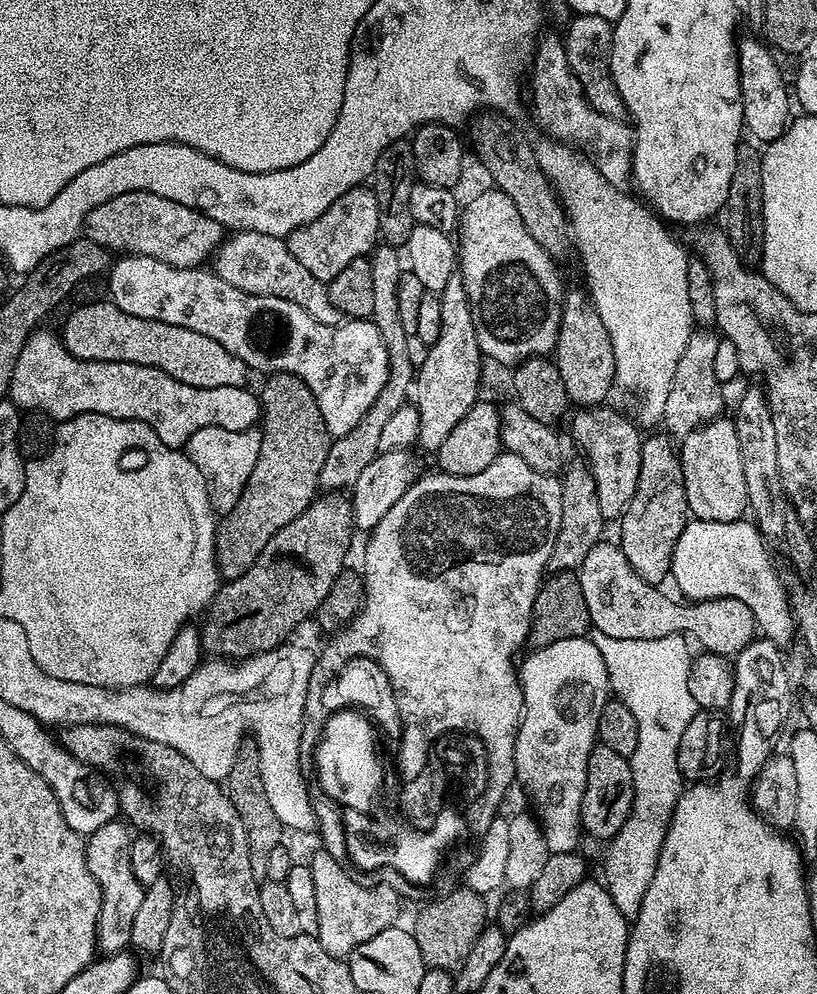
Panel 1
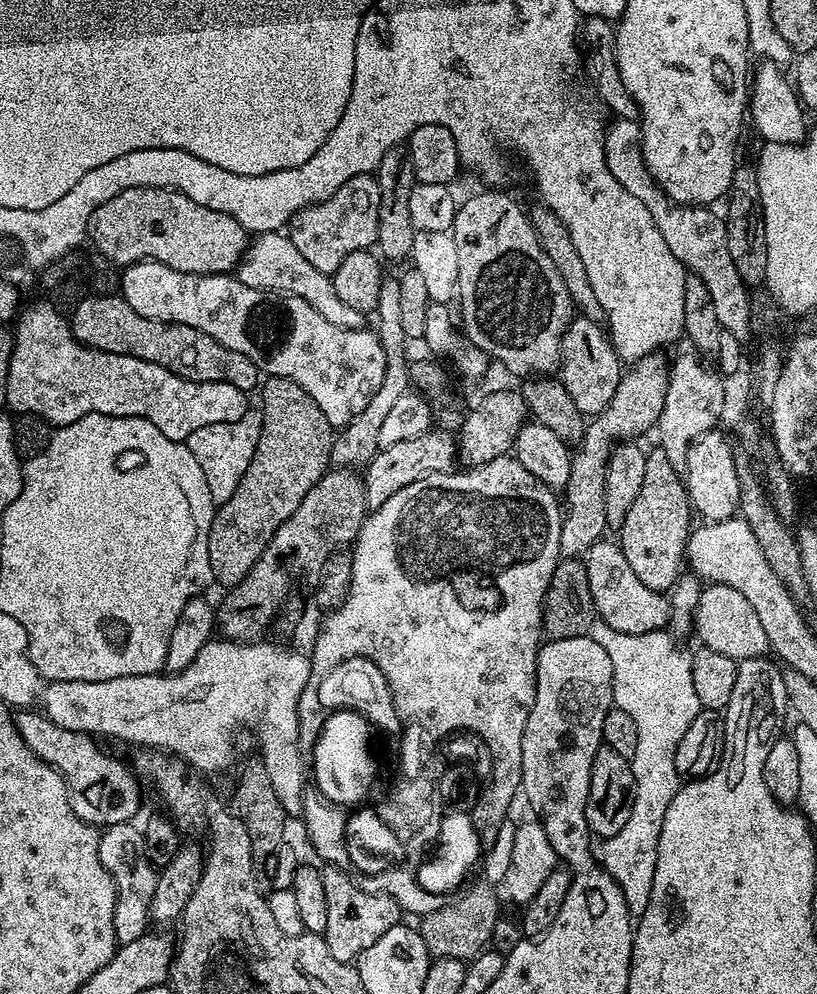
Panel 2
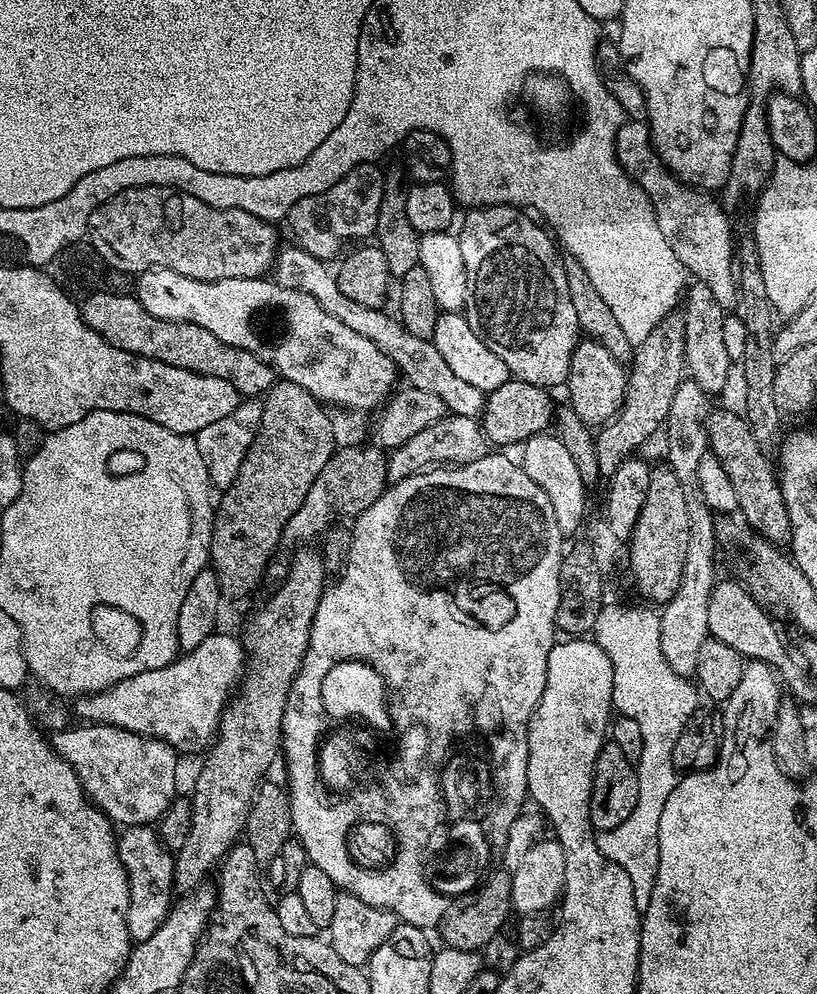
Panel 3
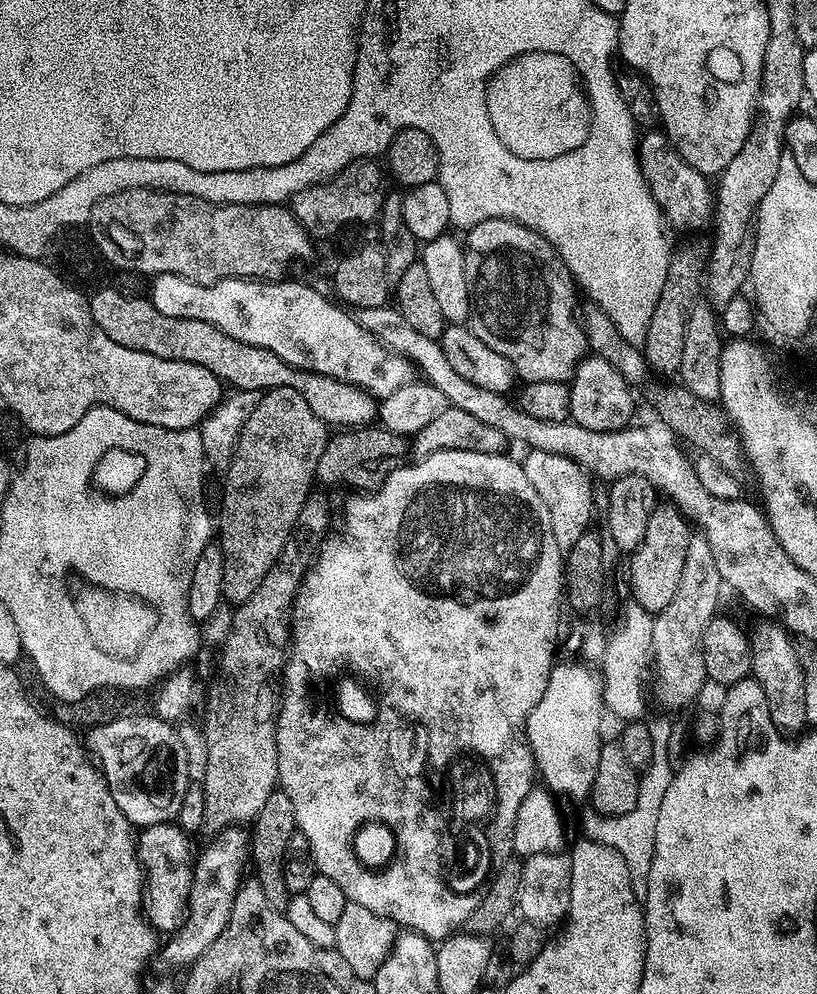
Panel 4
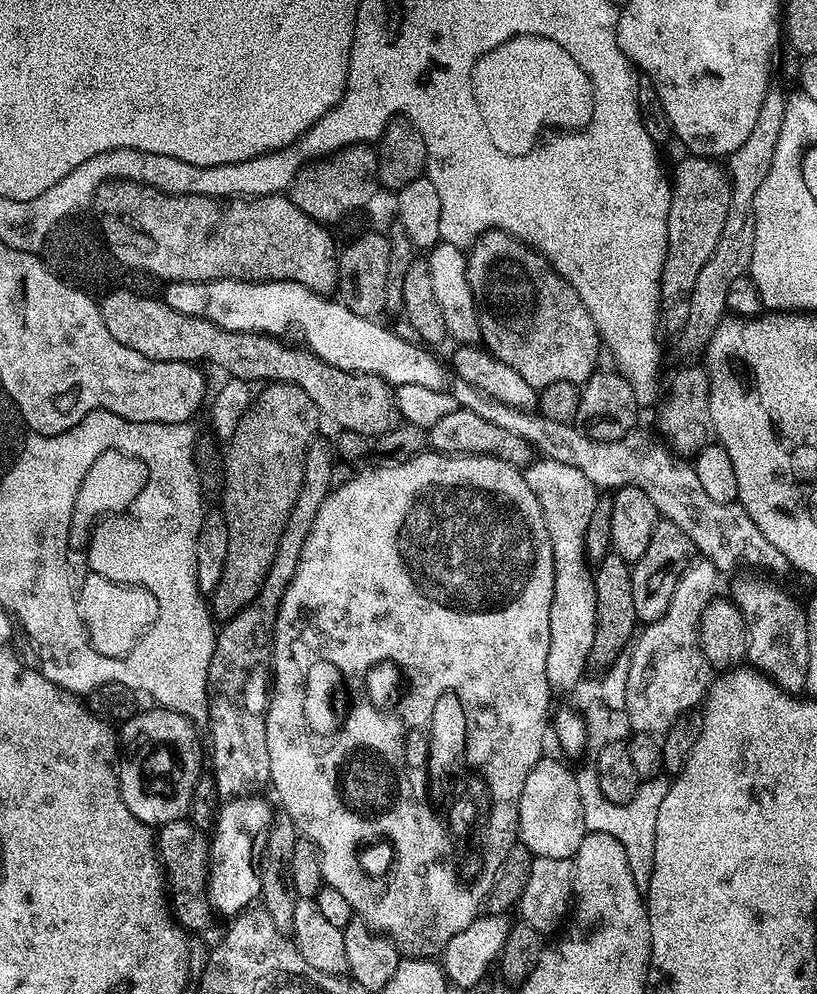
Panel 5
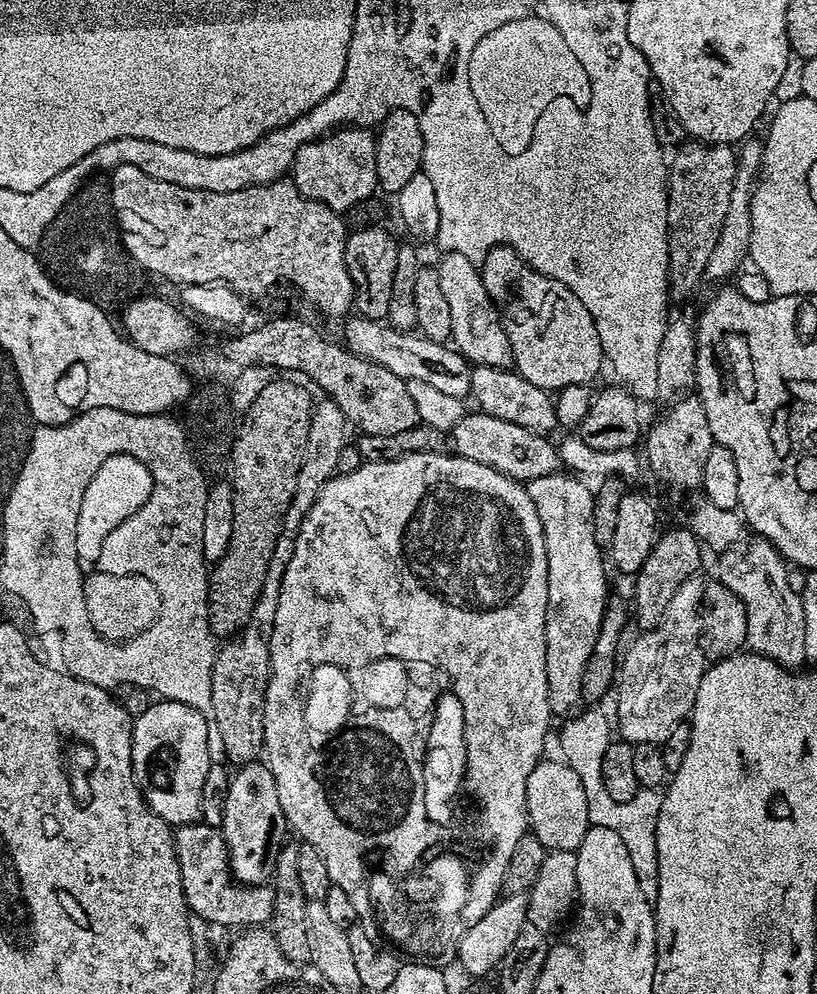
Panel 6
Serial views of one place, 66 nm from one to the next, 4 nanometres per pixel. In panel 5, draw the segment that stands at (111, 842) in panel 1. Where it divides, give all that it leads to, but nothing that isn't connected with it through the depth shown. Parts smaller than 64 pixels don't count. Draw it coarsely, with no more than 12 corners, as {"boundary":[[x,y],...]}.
{"boundary":[[191,819],[159,825],[156,851],[181,925],[209,915],[210,840]]}

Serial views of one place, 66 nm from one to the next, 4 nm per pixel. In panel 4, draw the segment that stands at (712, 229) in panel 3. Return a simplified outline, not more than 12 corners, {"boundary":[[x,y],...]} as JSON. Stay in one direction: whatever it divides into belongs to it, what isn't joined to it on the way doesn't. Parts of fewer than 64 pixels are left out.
{"boundary":[[660,130],[639,137],[636,157],[665,221],[709,227],[709,177]]}

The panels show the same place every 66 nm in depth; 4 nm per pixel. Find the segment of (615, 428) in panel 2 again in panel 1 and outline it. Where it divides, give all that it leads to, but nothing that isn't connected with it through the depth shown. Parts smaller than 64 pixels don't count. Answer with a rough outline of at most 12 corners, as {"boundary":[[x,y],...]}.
{"boundary":[[587,463],[560,476],[562,522],[548,572],[576,572],[605,535]]}

